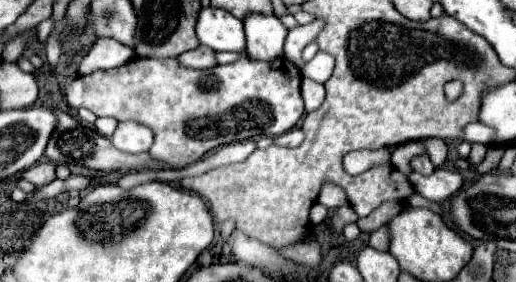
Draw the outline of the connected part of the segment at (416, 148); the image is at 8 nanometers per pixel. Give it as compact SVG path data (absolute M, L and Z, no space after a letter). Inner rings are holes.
M405 142L405 144L401 144L401 146L391 154L391 164L393 164L399 172L409 174L409 172L411 172L411 164L409 164L411 158L417 156L417 154L421 154L421 152L425 152L425 148L423 148L421 142Z

